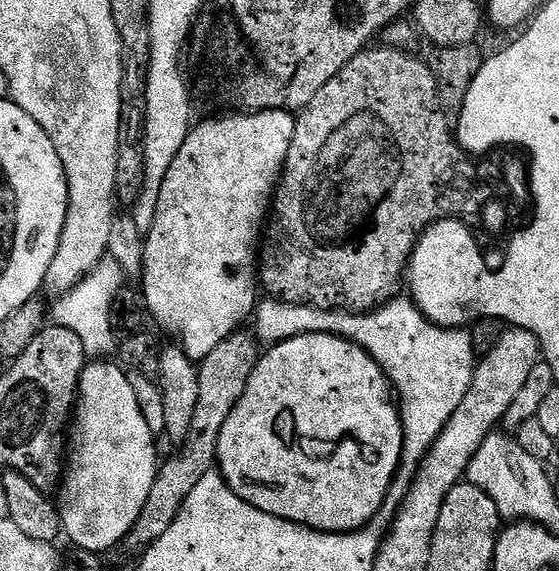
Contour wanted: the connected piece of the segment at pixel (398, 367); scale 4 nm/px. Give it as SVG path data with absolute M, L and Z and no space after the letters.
M403 296L366 312L319 310L316 306L298 306L272 297L266 301L256 305L253 315L253 334L260 343L284 342L298 334L339 334L357 343L369 352L369 356L373 356L373 360L377 360L397 395L399 419L403 425L399 471L395 473L387 493L388 499L402 500L437 436L441 436L445 424L449 424L453 412L457 412L457 404L461 404L461 400L465 400L465 392L469 392L477 365L470 333L463 328L433 325L414 302Z

